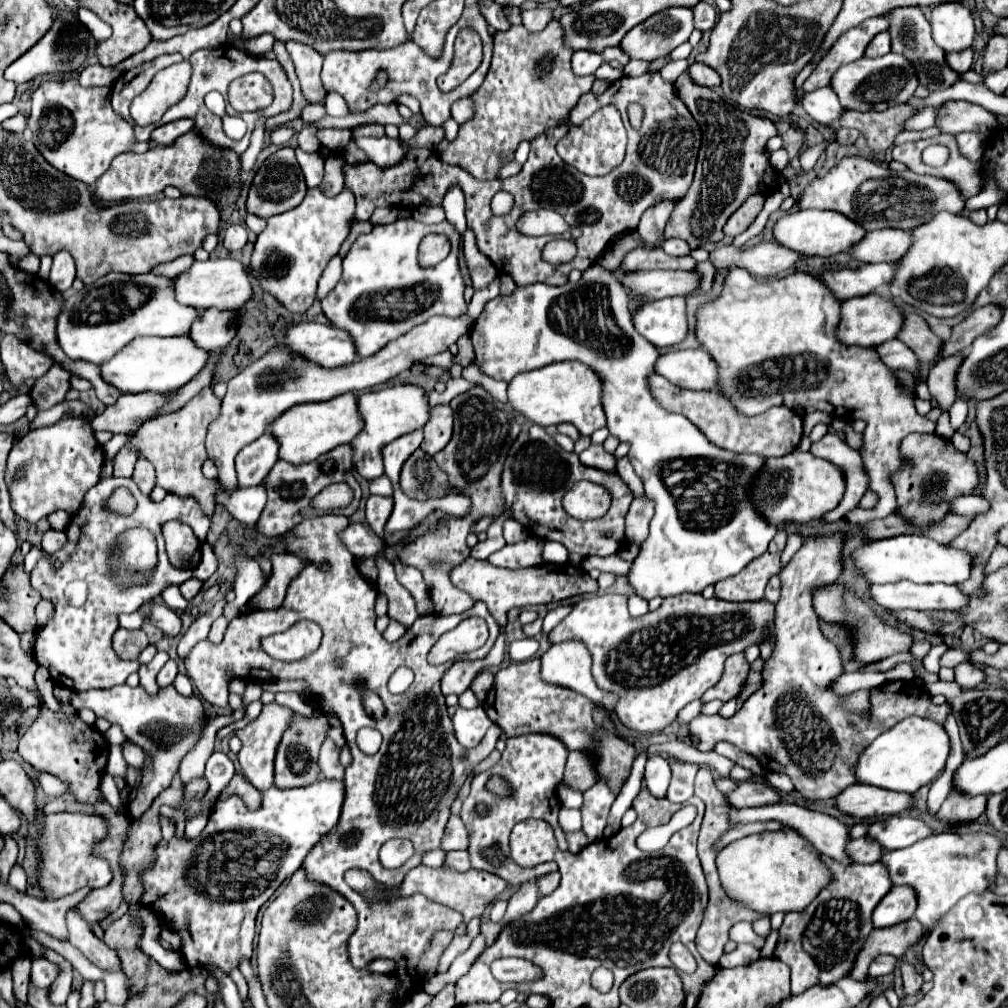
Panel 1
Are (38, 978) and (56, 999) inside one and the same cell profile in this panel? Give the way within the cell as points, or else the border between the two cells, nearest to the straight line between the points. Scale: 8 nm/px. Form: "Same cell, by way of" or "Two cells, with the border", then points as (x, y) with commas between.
Two cells, with the border (41, 957), (44, 958), (44, 960), (50, 961), (57, 968), (56, 979), (48, 988)

